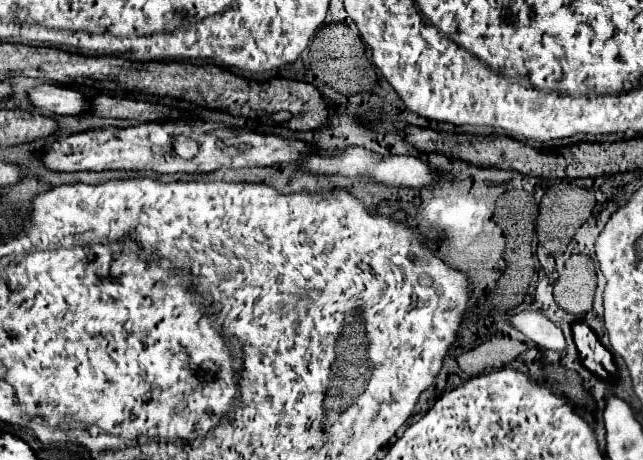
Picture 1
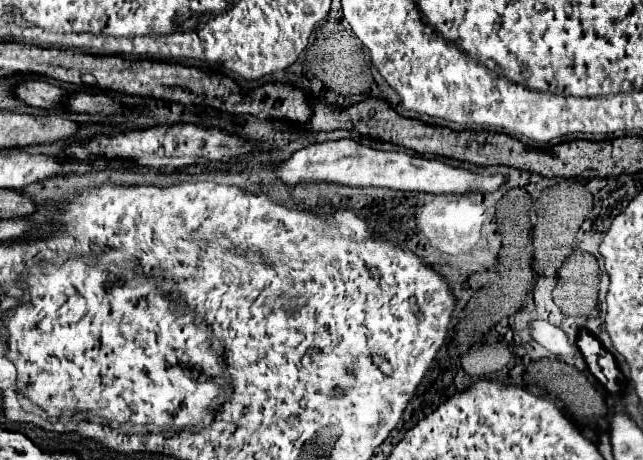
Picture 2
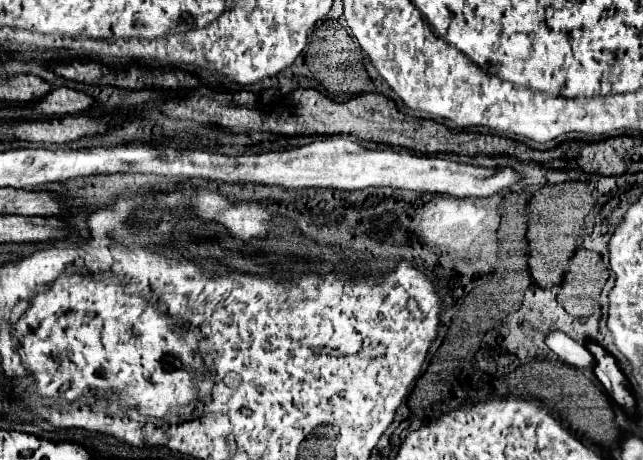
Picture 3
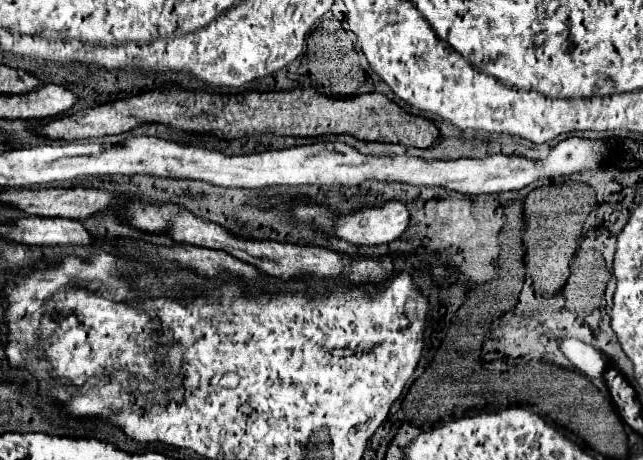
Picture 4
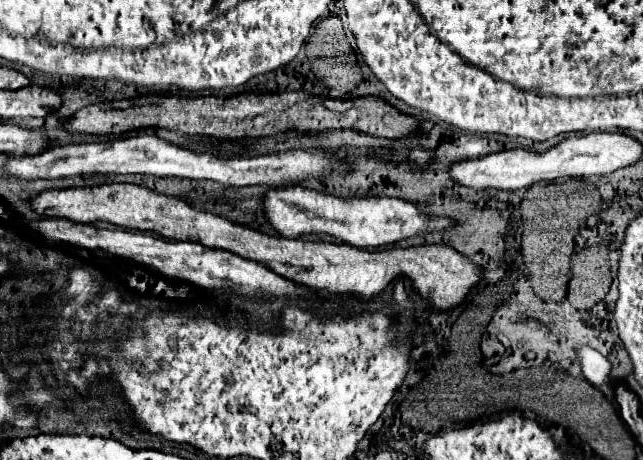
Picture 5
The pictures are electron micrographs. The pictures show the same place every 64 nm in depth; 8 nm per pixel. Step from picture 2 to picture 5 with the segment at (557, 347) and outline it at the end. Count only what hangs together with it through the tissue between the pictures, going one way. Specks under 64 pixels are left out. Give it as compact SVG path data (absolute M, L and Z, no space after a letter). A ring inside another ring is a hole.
M576 346L576 356L580 360L582 374L588 382L592 382L594 386L600 386L602 382L608 380L612 366L600 352L596 352L590 346Z

